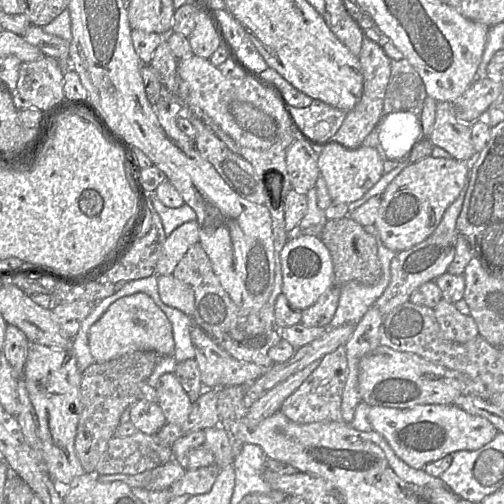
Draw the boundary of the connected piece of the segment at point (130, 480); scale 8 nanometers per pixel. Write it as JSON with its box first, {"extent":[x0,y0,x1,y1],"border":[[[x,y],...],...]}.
{"extent":[98,459,186,491],"border":[[[172,459],[162,466],[145,471],[136,475],[110,474],[98,476],[98,481],[102,483],[112,483],[123,481],[132,488],[146,488],[152,491],[170,489],[171,486],[180,480],[186,470],[179,463]]]}

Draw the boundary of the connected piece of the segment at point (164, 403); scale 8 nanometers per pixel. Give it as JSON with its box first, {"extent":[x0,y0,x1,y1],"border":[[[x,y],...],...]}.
{"extent":[156,373,193,424],"border":[[[165,373],[156,385],[157,402],[167,424],[183,423],[189,416],[193,403],[174,373]]]}

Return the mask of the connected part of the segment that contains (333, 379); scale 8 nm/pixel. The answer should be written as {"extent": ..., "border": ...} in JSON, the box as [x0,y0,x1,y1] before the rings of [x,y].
{"extent":[279,347,347,424],"border":[[[339,347],[320,361],[319,366],[302,385],[282,403],[279,412],[298,424],[343,422],[341,403],[347,371],[346,352],[344,347]]]}

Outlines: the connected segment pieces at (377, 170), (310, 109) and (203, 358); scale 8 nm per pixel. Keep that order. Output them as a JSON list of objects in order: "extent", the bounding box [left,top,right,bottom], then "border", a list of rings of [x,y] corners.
[{"extent":[318,142,384,205],"border":[[[331,142],[325,144],[319,153],[318,167],[332,201],[349,205],[361,199],[381,179],[384,160],[376,148],[361,145],[356,149],[347,149]]]},{"extent":[288,100,348,144],"border":[[[319,100],[305,108],[290,107],[288,113],[300,132],[322,144],[337,133],[348,114]]]},{"extent":[190,326,264,388],"border":[[[193,326],[190,336],[204,388],[249,385],[264,374],[262,367],[234,359],[200,328]]]}]

